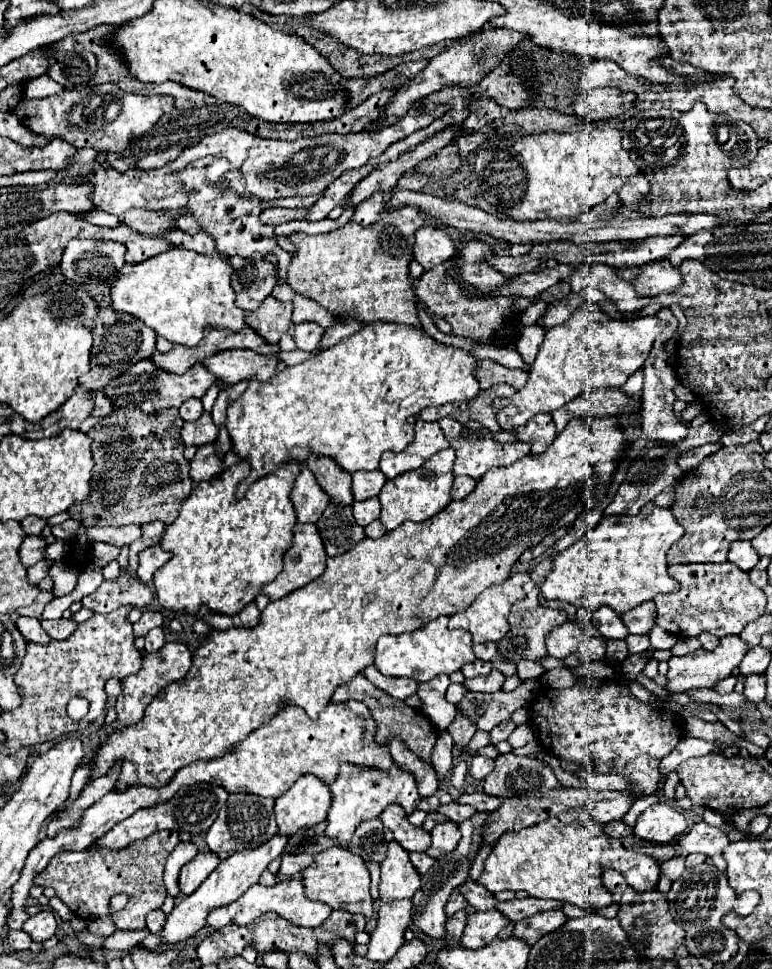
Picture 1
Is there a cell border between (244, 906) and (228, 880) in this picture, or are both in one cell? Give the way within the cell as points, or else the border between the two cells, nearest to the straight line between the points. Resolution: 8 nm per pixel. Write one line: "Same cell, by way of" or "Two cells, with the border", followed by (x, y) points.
Two cells, with the border (208, 924), (206, 918), (211, 909), (224, 907), (236, 901), (247, 889), (250, 889), (259, 882)

